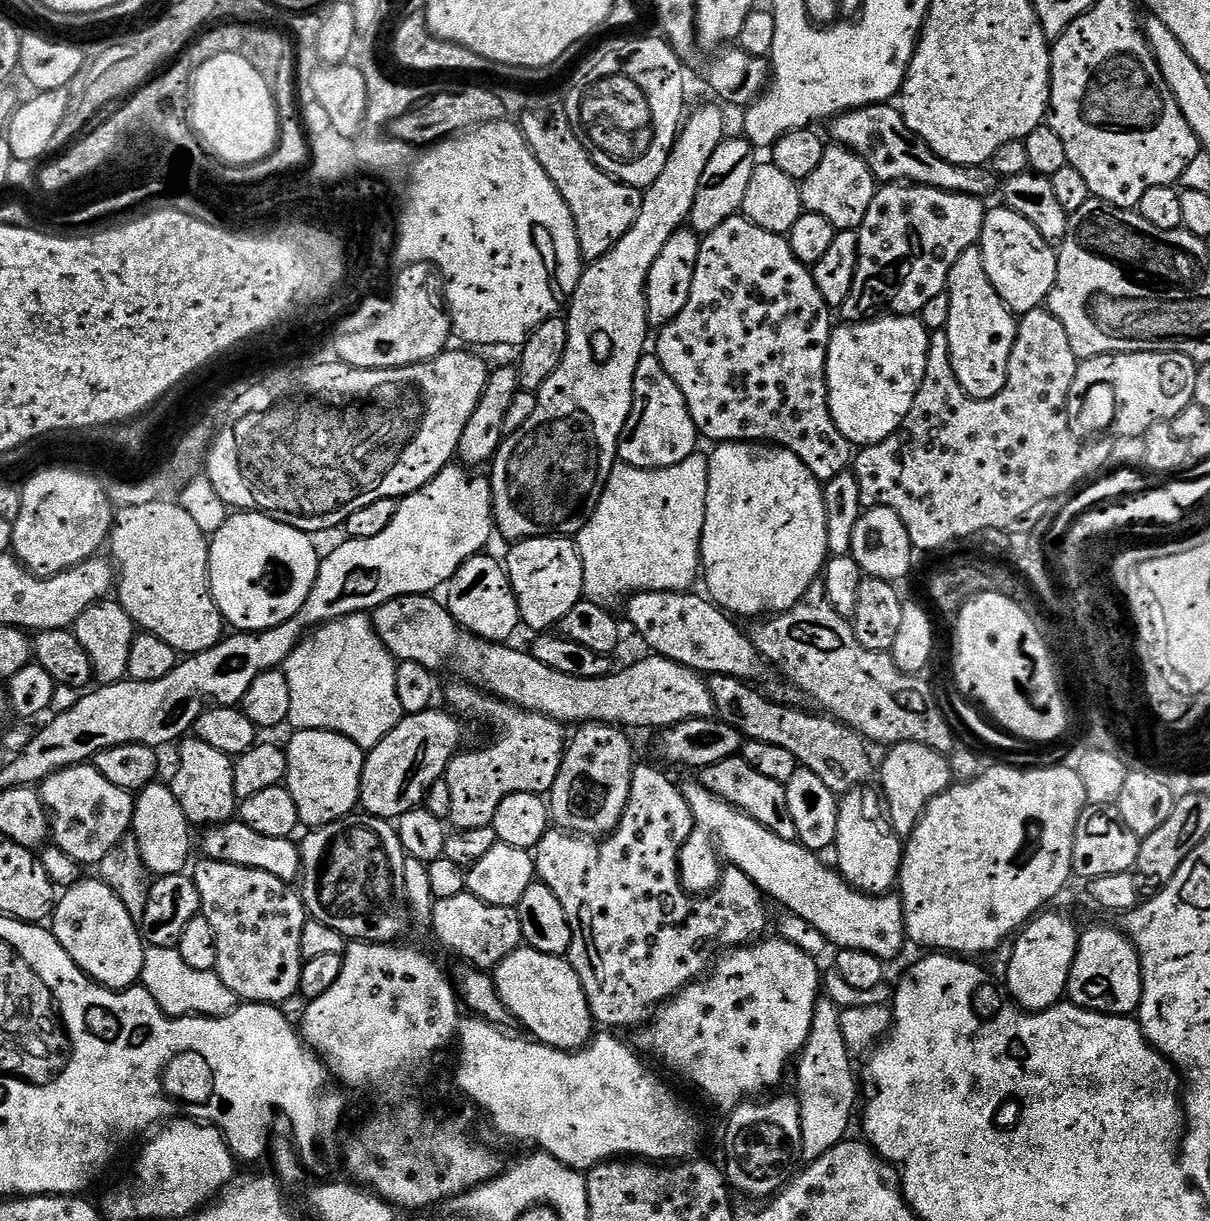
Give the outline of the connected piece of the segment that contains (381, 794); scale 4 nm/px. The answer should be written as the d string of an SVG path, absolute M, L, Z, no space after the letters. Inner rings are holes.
M431 708L422 714L405 715L408 724L401 720L390 736L382 738L382 742L365 755L359 807L367 815L395 822L402 814L419 807L430 786L443 779L449 763L461 749L464 734L462 722L450 714Z

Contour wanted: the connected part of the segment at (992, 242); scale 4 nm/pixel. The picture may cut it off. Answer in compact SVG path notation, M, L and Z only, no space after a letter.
M997 206L993 212L992 209L985 211L978 247L982 262L986 262L986 274L1009 312L1023 314L1047 301L1056 281L1058 252L1022 214L1003 206Z

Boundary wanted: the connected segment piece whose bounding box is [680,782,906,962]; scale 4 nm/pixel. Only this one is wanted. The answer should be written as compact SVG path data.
M699 782L683 785L686 802L692 811L692 833L680 851L680 882L689 894L708 894L719 884L722 875L722 863L716 857L716 844L729 865L738 867L760 887L761 892L781 900L800 920L805 920L816 932L821 932L837 949L866 950L879 960L891 962L906 945L904 931L904 903L899 895L868 896L857 888L850 887L839 871L827 868L821 857L808 848L803 848L796 840L783 840L771 832L762 822L754 822L746 813L733 804L727 804L721 796L715 796L710 789Z

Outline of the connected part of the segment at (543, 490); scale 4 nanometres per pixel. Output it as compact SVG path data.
M715 103L704 104L696 113L689 115L683 121L680 134L676 138L676 144L670 150L666 166L662 170L662 174L658 174L658 178L649 186L643 189L642 210L638 214L638 218L634 222L634 226L630 226L630 230L626 230L626 234L622 234L622 238L618 238L618 242L612 249L604 255L600 260L593 260L580 273L580 281L574 290L572 299L566 308L566 319L568 321L568 341L566 342L566 354L562 358L562 362L558 366L558 370L554 370L554 374L550 374L550 378L546 378L546 382L540 387L536 397L536 409L534 414L530 414L530 418L526 422L526 426L522 426L522 430L505 435L504 441L500 444L494 459L491 461L490 479L492 482L492 506L495 516L495 531L502 534L508 539L508 542L518 540L528 540L532 536L543 536L545 534L555 534L565 538L575 537L581 530L582 526L586 526L586 522L590 518L590 514L594 514L594 510L598 506L598 502L604 493L606 482L610 478L612 469L618 463L618 453L620 451L620 435L624 429L626 418L630 418L630 410L632 409L632 395L634 394L634 374L640 359L646 354L644 343L648 340L648 331L650 325L648 323L648 303L646 302L646 290L648 289L648 275L650 274L650 266L654 266L654 258L658 258L658 254L662 254L662 246L666 246L666 242L670 242L670 238L680 228L685 227L686 221L691 217L692 207L694 206L694 198L698 194L698 182L702 182L702 174L706 170L706 162L710 162L714 150L718 150L718 146L725 140L726 132L724 132L724 112L723 107L717 106Z

